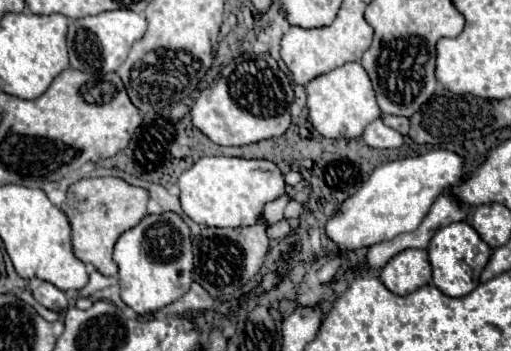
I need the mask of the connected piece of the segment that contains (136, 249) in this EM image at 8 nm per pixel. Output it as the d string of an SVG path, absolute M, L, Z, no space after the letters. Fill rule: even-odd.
M175 213L147 215L137 227L125 231L115 243L113 259L119 265L121 299L139 315L153 313L175 303L189 291L193 283L189 227Z

